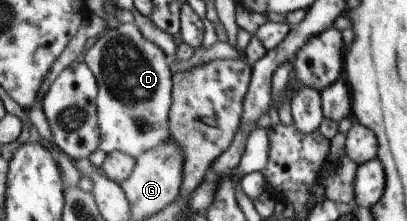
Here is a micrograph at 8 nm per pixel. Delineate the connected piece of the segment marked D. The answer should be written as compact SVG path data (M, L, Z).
M134 22L108 30L89 48L86 61L98 76L102 91L99 94L99 123L102 129L101 149L107 154L123 151L137 160L143 153L161 147L171 139L171 105L173 105L173 73L165 51L141 33Z

